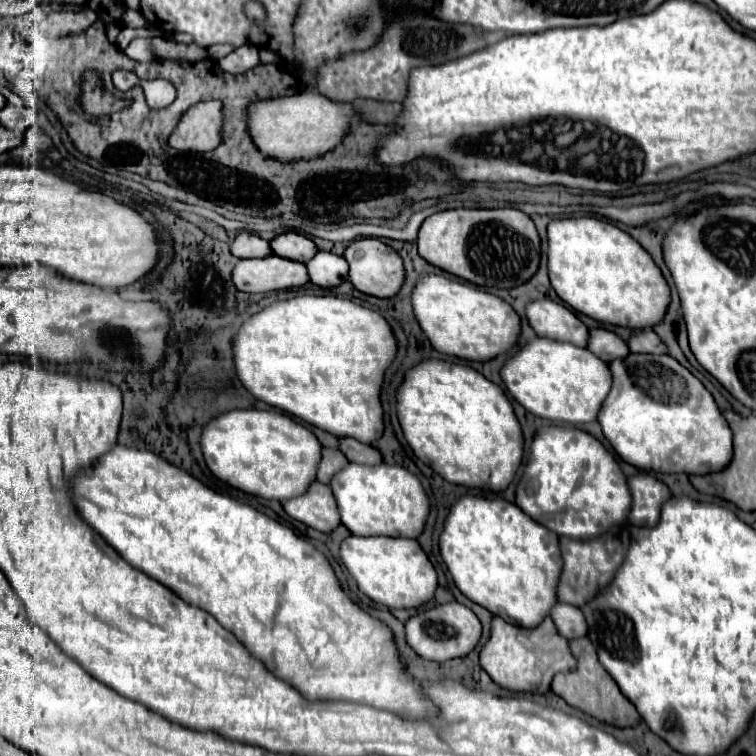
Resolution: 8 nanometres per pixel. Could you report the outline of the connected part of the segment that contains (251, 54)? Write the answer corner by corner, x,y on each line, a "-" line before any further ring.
243,45
231,51
227,57
217,61
225,73
243,73
255,65
259,65
259,51
253,45

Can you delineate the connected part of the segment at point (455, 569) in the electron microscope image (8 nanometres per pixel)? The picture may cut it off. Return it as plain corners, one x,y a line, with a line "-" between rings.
469,495
461,497
451,507
439,539
439,547
441,557
447,563
459,591
473,603
483,605
487,611
513,625
519,625
523,629
535,629
545,617
551,615
551,609
557,605
557,583
563,571
559,537
505,499
485,499

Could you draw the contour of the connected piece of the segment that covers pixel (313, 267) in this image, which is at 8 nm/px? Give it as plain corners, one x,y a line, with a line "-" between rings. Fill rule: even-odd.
319,251
309,263
307,263
309,277
319,287
339,287
343,281
347,281
349,265
343,257

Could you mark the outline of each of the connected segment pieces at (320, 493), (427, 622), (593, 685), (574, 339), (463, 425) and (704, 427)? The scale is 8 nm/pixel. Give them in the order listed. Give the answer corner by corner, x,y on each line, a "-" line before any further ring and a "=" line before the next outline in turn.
313,483
303,497
285,501
283,509
293,519
321,533
331,533
335,527
341,525
341,519
337,519
337,505
333,491
329,485
323,483
=
455,601
433,607
433,609
423,611
423,613
417,613
415,617
411,617
405,623
407,643
423,659
437,661
437,663
445,663
449,659
469,655
477,647
477,643
481,639
481,633
483,633
483,627
481,627
481,621
477,619
477,615
469,607
465,607
461,603
455,603
=
583,637
583,639
569,641
569,645
571,645
571,653
577,659
577,669
571,671
571,673
555,675
551,689
561,699
565,699
567,705
583,711
585,715
595,717
601,723
607,723
607,725
613,725
613,727
621,727
621,729
623,727
635,727
641,721
641,717
639,717
637,709
633,707
633,703
619,691
619,687
613,681
613,677
599,663
599,657
597,657
597,651
595,651
593,643
589,643
589,639
=
549,299
533,301
527,305
527,319
539,337
587,347
589,329
565,305
559,305
=
439,359
415,365
399,387
397,411
413,453
449,483
487,479
481,487
501,493
523,461
523,431
507,395
469,365
=
637,355
609,363
613,373
613,387
599,413
603,435
609,439
617,455
643,471
655,473
687,473
707,475
723,471
733,459
733,433
721,415
713,395
703,383
679,365
671,355

